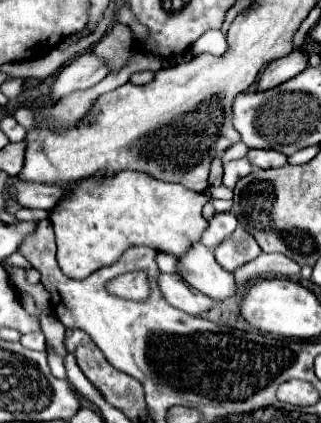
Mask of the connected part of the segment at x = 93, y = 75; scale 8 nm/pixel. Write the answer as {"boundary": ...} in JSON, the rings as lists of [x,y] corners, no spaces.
{"boundary":[[[81,53],[65,65],[57,77],[57,81],[51,87],[51,101],[57,103],[63,95],[77,91],[77,89],[87,89],[97,85],[105,75],[107,75],[107,61],[103,57],[97,57],[93,53]]]}

